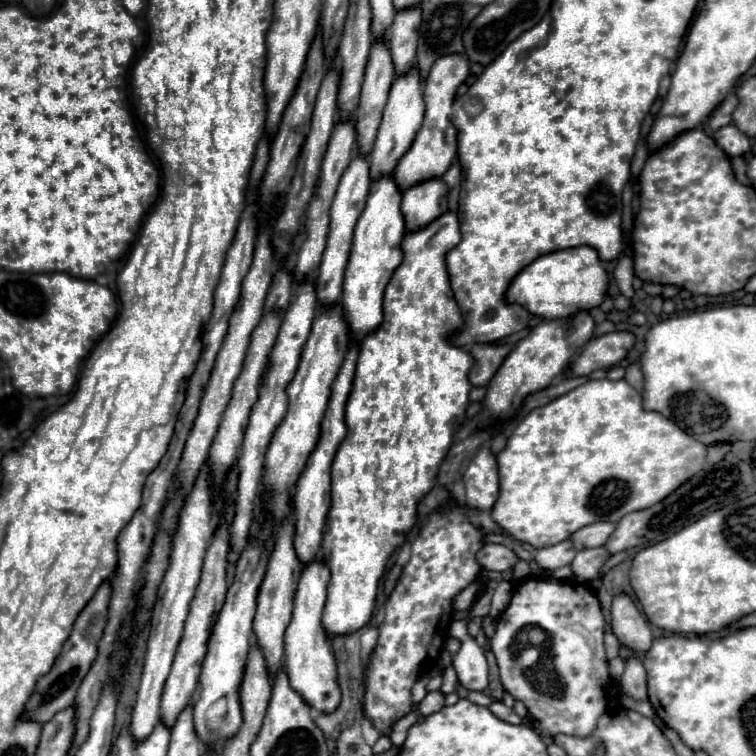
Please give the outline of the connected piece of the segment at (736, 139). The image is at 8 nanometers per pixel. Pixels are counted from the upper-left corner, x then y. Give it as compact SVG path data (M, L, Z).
M728 124L728 128L720 128L714 134L716 144L724 148L728 156L746 156L750 152L750 140L746 134L742 134L734 124Z

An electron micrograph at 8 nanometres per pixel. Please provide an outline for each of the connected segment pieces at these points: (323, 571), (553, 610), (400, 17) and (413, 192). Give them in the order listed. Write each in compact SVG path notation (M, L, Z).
M322 560L306 564L302 570L296 598L294 598L294 614L292 622L286 628L286 646L284 646L284 672L290 680L294 692L302 696L302 700L316 708L322 714L330 714L340 706L340 684L336 672L336 660L330 650L328 634L322 628L322 612L326 604L326 586L330 580L330 572Z
M530 578L522 582L508 608L496 620L496 634L490 640L492 652L500 668L500 680L504 688L522 700L528 712L540 722L544 736L568 734L588 738L596 730L598 718L608 708L608 660L604 656L604 616L598 598L582 584L576 582L552 582L546 578Z
M408 8L396 12L392 28L388 32L388 48L396 76L406 74L416 64L416 32L420 26L420 8Z
M426 180L424 184L416 184L416 188L408 188L408 192L402 196L404 200L400 204L400 210L404 216L406 232L428 226L448 210L446 184L442 180Z

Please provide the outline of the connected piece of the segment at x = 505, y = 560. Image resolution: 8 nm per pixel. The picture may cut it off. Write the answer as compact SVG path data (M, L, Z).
M484 544L478 554L476 560L482 568L486 570L494 570L494 572L504 572L504 570L512 570L518 556L504 544Z

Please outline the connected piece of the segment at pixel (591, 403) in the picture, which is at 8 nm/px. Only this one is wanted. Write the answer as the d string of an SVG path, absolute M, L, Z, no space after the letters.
M588 380L582 386L570 390L568 394L548 402L546 406L538 406L534 408L528 416L524 416L512 436L508 438L506 448L496 456L498 458L498 470L500 470L500 494L496 504L490 510L492 520L502 526L510 536L514 536L518 542L526 542L534 548L544 548L544 546L552 546L558 544L562 540L568 540L576 530L594 524L594 522L618 522L624 514L640 510L640 508L650 508L652 504L656 504L656 500L664 500L664 496L668 496L668 492L674 492L680 484L684 484L684 480L688 480L688 476L694 476L696 472L700 472L700 468L706 462L706 446L700 444L696 438L688 436L684 430L680 430L676 424L672 424L672 420L660 416L658 412L644 412L642 404L640 404L640 394L626 382L626 380Z

